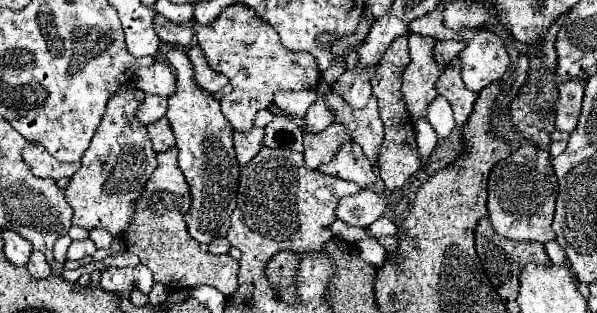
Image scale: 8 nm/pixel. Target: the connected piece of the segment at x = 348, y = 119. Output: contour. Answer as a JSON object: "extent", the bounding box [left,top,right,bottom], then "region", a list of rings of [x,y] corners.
{"extent":[325,90,383,169],"region":[[[333,90],[325,95],[325,99],[335,115],[334,122],[347,127],[353,141],[363,147],[367,159],[377,169],[377,153],[383,143],[383,123],[377,111],[377,99],[369,99],[367,107],[359,110],[352,109]]]}

